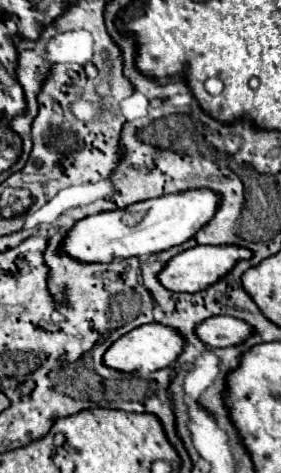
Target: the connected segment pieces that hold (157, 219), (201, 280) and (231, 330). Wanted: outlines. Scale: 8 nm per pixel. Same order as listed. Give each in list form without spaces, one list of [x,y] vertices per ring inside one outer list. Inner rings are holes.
[[[189,190],[181,194],[165,194],[153,200],[137,202],[123,210],[91,214],[67,232],[59,252],[83,264],[113,262],[131,256],[149,256],[187,242],[205,226],[219,206],[219,194],[213,190]]]
[[[195,246],[173,256],[157,274],[157,280],[171,292],[201,292],[225,276],[235,262],[243,258],[251,258],[251,250],[241,246]]]
[[[211,316],[209,320],[203,320],[197,324],[197,338],[205,346],[221,348],[221,346],[233,346],[243,342],[253,328],[237,318],[231,316]]]

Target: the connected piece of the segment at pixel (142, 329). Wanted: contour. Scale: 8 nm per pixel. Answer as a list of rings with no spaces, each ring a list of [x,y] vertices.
[[[151,322],[151,324],[139,326],[131,332],[123,334],[119,340],[115,340],[103,354],[103,364],[107,368],[119,370],[119,372],[137,372],[137,370],[153,372],[153,370],[171,366],[177,360],[177,356],[181,354],[181,350],[183,350],[183,338],[173,328]]]

